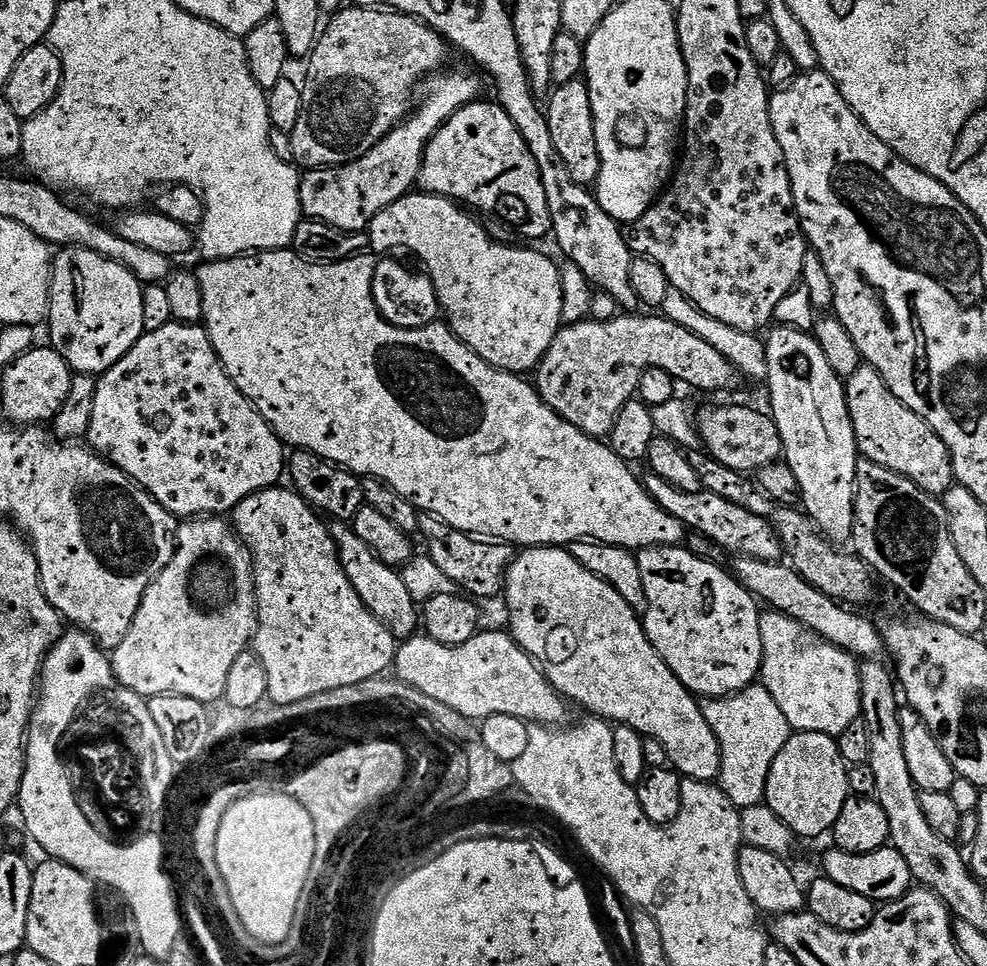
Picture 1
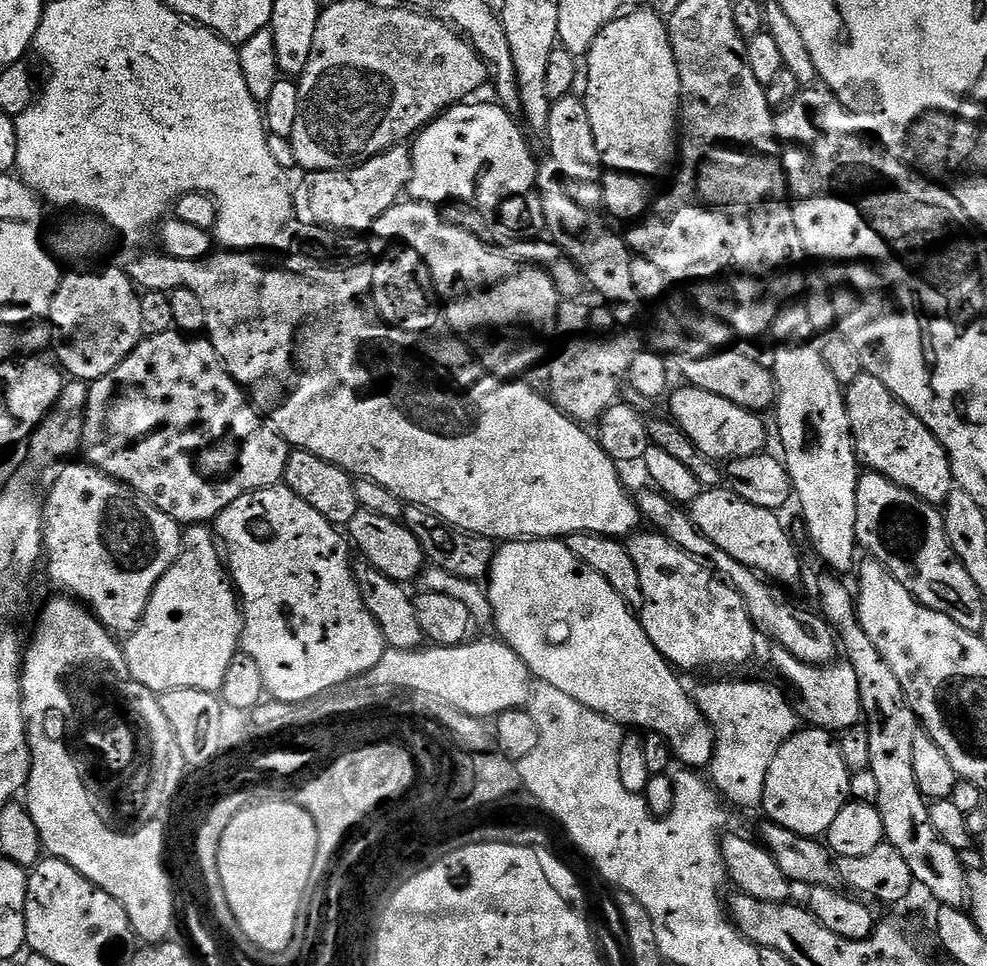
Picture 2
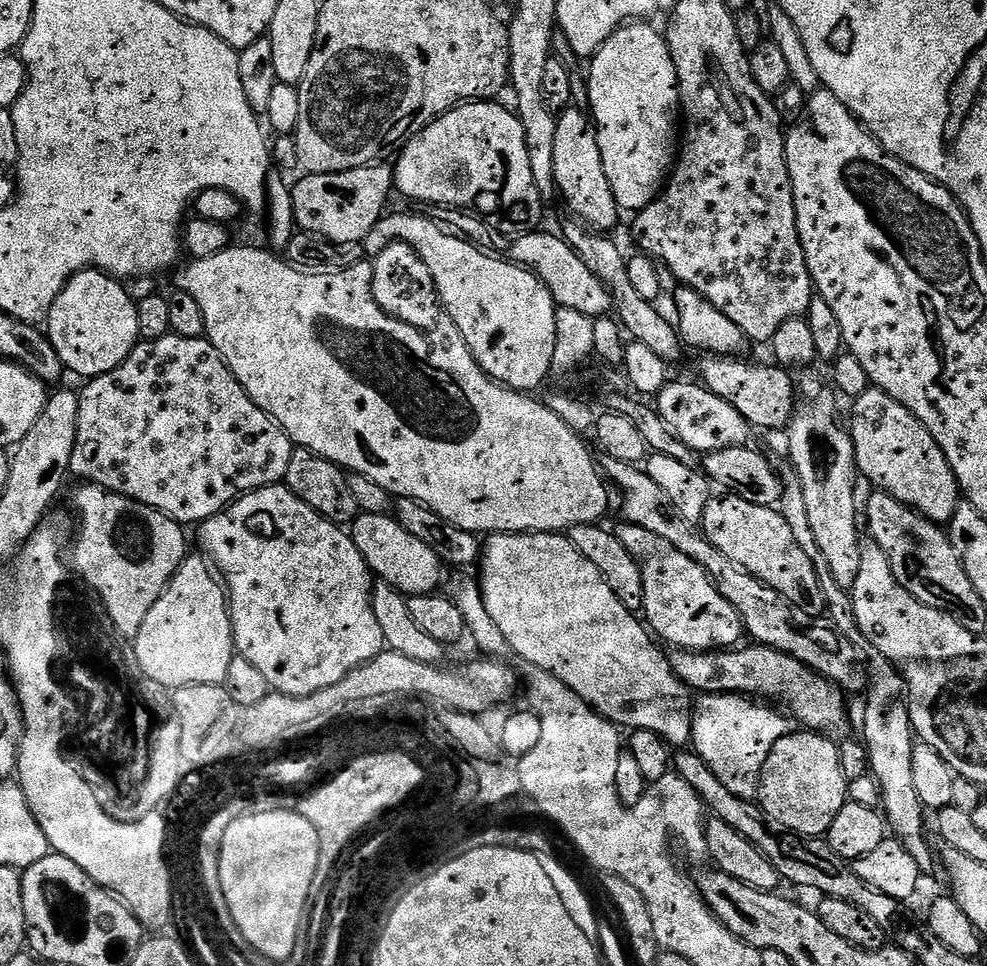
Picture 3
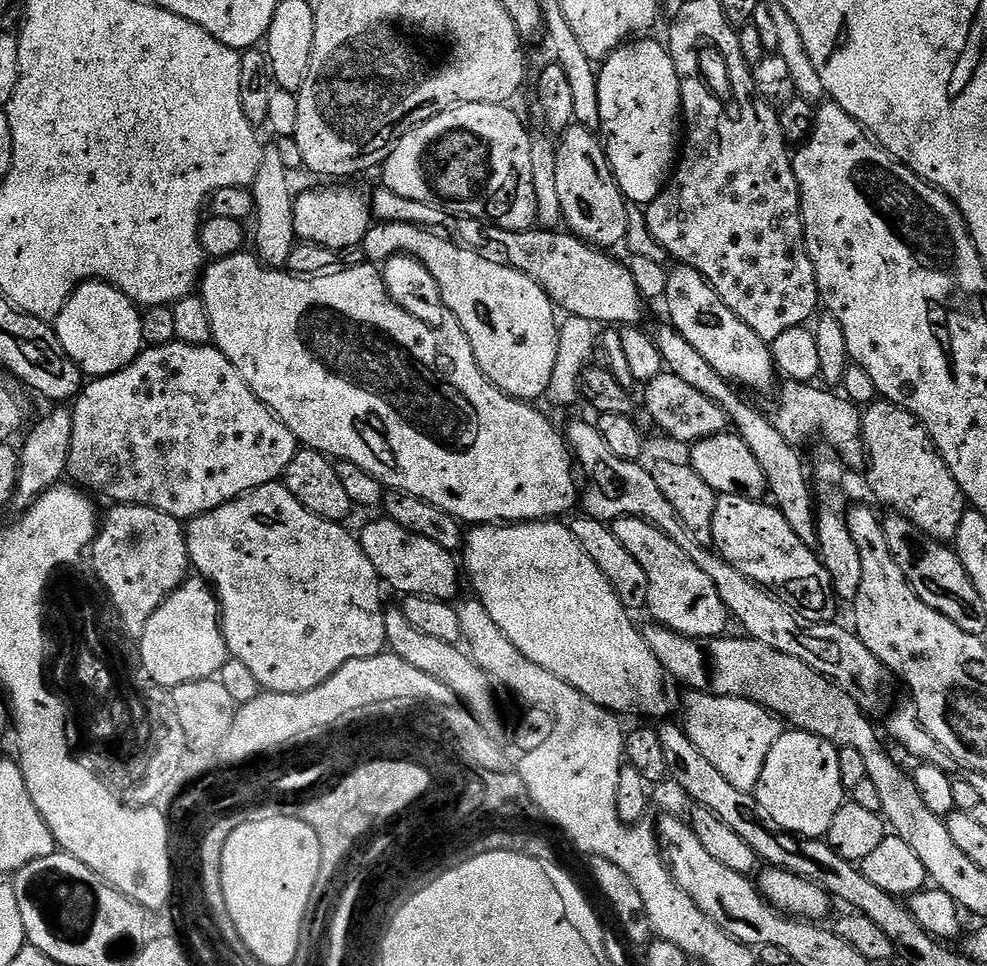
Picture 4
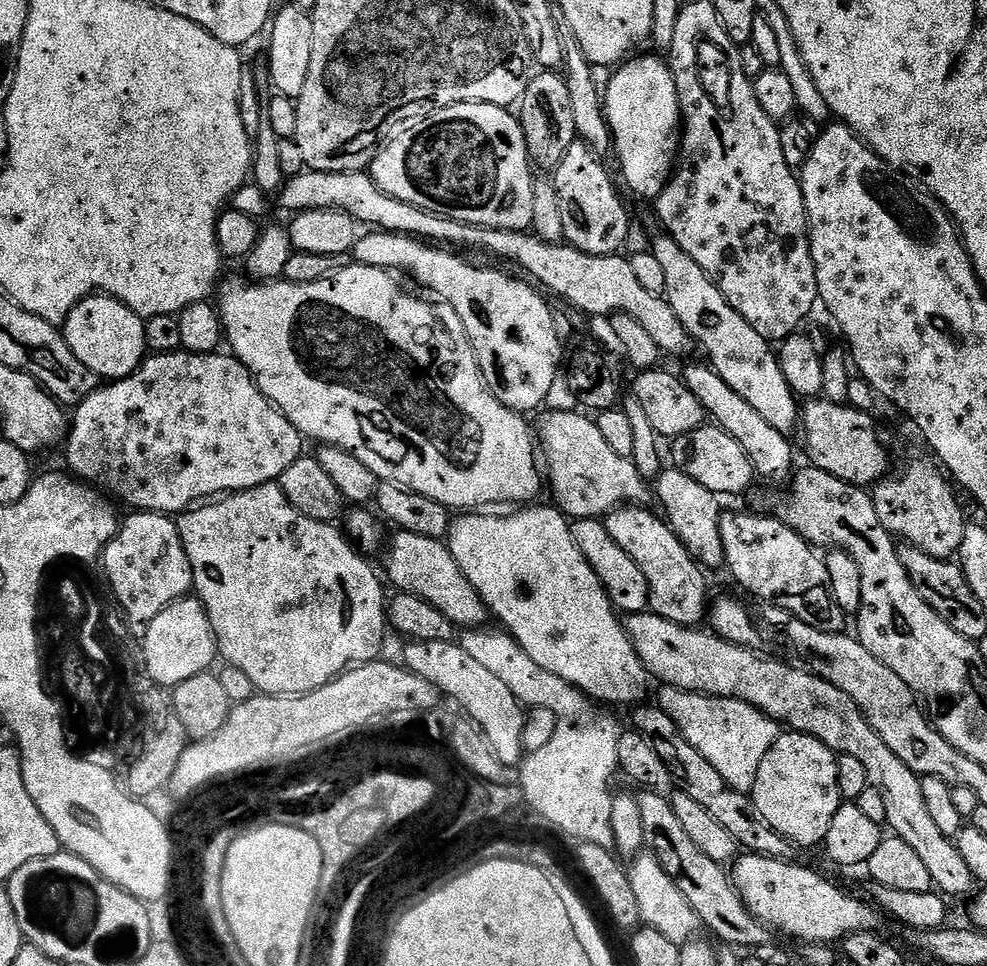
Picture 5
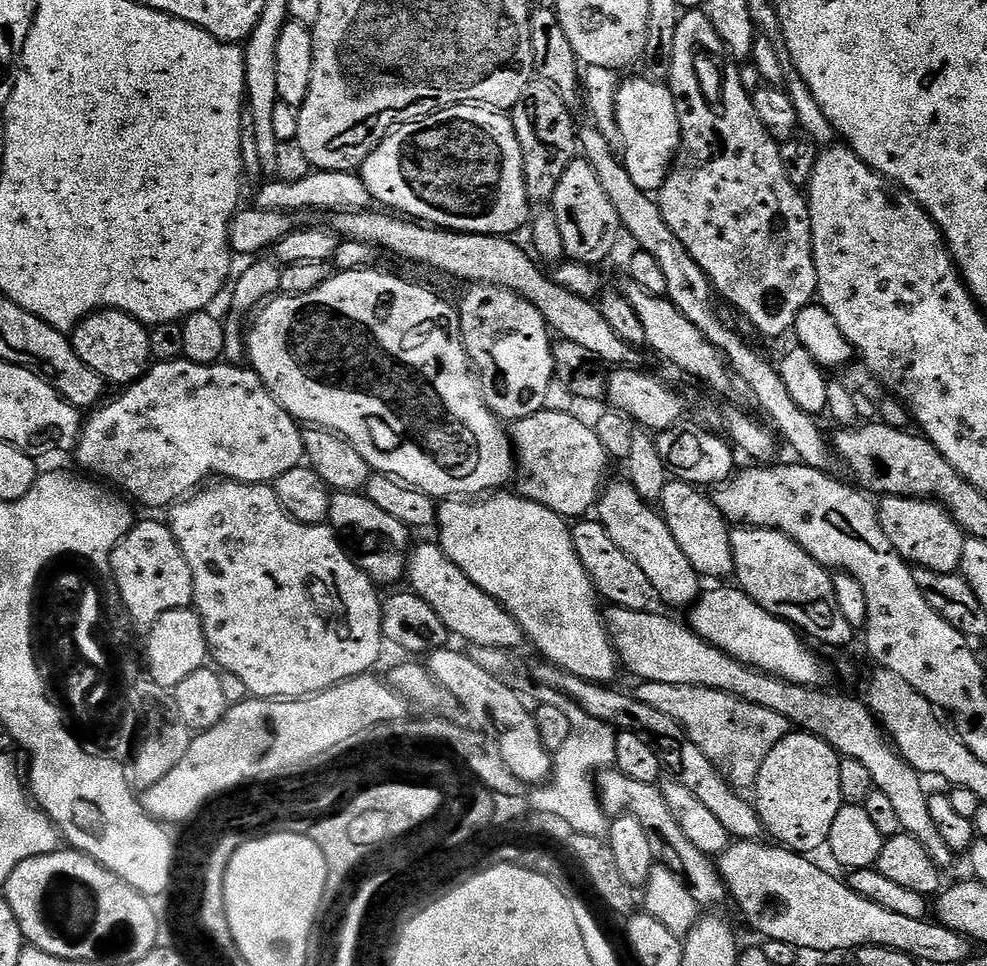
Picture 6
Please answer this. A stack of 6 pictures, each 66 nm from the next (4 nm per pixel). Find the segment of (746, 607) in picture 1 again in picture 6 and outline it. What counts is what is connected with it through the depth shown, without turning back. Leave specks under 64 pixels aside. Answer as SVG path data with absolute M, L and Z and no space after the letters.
M629 479L605 483L594 512L610 538L614 538L614 542L618 542L618 546L638 562L642 574L646 574L649 589L655 595L657 592L668 604L686 606L695 601L702 588L701 577L694 566L690 566L690 558L682 554L678 542L674 542L674 534L670 534L670 526L666 526L663 515L647 500L640 499L638 490Z

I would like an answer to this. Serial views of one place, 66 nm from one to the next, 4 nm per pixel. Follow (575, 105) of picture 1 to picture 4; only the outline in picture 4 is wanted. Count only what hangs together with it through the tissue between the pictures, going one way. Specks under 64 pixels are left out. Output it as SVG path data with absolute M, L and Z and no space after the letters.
M573 123L559 137L556 157L558 202L562 202L563 223L567 231L594 248L612 250L628 236L630 205L612 172L601 137L593 129Z

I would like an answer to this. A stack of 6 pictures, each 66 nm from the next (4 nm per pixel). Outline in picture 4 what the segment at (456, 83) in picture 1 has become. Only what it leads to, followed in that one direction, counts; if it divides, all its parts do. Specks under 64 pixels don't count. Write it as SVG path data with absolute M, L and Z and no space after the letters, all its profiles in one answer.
M332 182L329 188L312 188L294 199L294 230L297 241L317 244L335 252L347 253L348 248L359 249L364 243L368 229L374 223L369 197L360 188L351 188L348 182Z

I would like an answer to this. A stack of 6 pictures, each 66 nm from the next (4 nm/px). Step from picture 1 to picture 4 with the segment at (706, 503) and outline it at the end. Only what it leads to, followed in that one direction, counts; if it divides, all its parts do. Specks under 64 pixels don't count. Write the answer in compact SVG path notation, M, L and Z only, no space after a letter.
M717 495L714 506L714 520L712 522L712 543L716 555L730 562L748 580L772 593L782 602L786 602L804 620L815 624L831 624L837 619L836 607L838 601L836 593L832 591L832 579L824 563L820 561L819 555L794 530L790 530L790 522L780 513L779 508L771 503L764 504L760 500L747 500L737 496Z

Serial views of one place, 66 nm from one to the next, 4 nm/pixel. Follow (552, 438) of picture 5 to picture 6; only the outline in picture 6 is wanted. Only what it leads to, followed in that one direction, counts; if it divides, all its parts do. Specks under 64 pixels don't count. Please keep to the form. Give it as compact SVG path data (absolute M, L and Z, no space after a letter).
M544 407L540 412L530 414L511 425L510 444L518 461L519 475L520 472L524 475L522 492L527 499L538 502L565 518L584 518L589 515L606 483L604 471L610 463L608 451L604 449L595 427L589 421L587 424L586 421L579 420L572 412L558 413Z

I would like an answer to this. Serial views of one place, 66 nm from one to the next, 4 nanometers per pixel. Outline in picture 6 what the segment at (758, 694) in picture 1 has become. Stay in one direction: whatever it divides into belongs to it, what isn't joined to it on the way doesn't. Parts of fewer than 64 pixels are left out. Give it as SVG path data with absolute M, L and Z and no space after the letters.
M644 682L639 686L640 699L670 714L679 722L697 746L708 754L713 764L727 773L732 787L737 790L751 789L755 785L766 754L790 731L790 721L782 714L750 704L721 688L705 688L702 684L677 686L655 682Z

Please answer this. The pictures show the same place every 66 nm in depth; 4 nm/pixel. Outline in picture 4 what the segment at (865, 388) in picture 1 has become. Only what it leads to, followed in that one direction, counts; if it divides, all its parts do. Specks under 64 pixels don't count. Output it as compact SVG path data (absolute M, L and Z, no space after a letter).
M877 398L863 409L860 417L860 437L864 440L866 453L866 473L868 484L880 504L885 504L895 515L903 516L905 520L918 526L927 536L933 536L941 542L955 541L958 534L958 522L962 522L966 511L964 492L958 482L950 474L942 454L936 449L936 443L930 438L920 421L897 404L889 400Z

